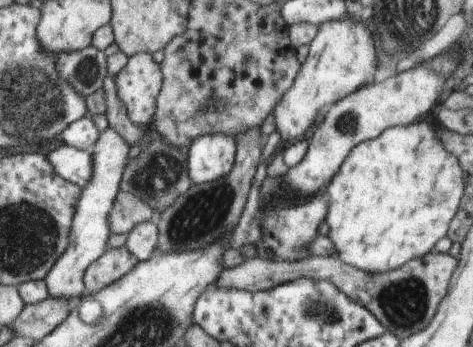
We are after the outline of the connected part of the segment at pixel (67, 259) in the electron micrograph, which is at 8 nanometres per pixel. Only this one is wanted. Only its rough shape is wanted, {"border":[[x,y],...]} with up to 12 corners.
{"border":[[110,126],[91,149],[69,245],[44,280],[50,297],[86,296],[108,246],[130,145]]}

